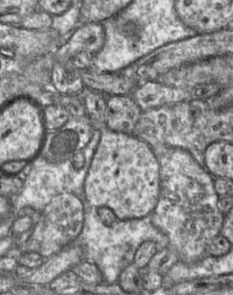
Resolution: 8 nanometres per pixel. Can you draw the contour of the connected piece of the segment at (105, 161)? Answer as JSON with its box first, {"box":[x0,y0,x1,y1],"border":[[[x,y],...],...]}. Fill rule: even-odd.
{"box":[84,125,160,220],"border":[[[106,125],[100,132],[101,139],[84,182],[86,199],[96,208],[110,208],[118,220],[142,218],[153,213],[160,197],[160,165],[152,148],[132,134],[112,131]]]}

